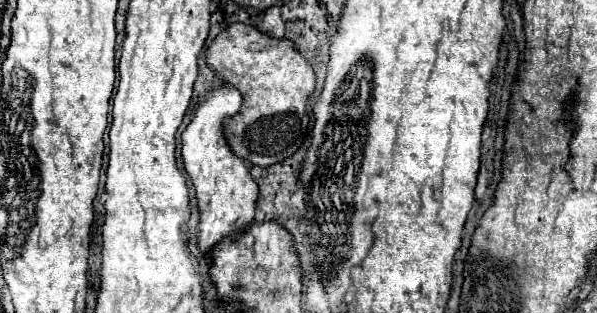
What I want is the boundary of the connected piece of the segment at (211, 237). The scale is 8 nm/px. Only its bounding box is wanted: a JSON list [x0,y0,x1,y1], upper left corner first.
[181,83,259,251]

